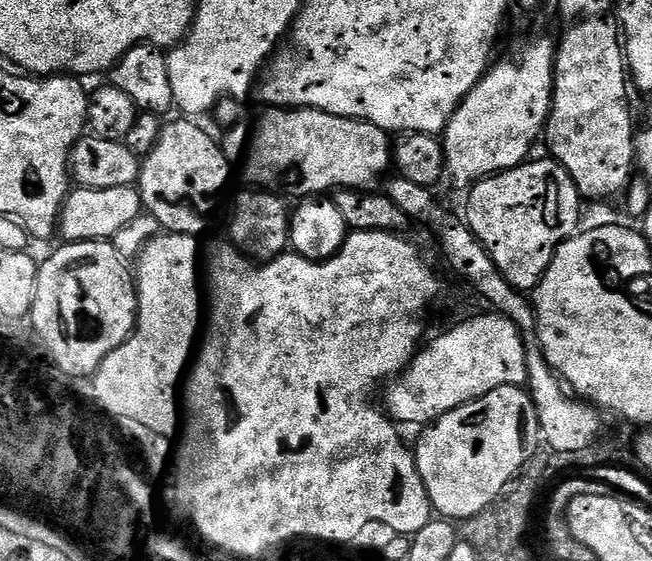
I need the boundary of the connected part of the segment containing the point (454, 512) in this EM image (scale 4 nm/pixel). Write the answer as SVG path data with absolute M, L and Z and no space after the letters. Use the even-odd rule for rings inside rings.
M502 386L498 390L490 390L490 394L486 394L482 398L478 398L474 402L470 402L466 406L458 406L458 410L450 410L450 414L446 414L442 418L438 418L433 424L427 425L423 429L424 432L420 436L420 441L414 444L414 455L416 457L416 465L418 466L418 474L422 474L422 482L424 483L424 494L430 498L433 509L443 519L453 522L467 522L473 516L477 516L480 512L485 512L487 508L492 507L492 503L504 493L504 487L520 475L520 471L527 464L530 457L537 455L538 449L541 447L542 437L540 435L540 423L536 417L536 407L532 401L531 395L523 387L515 388L514 386Z

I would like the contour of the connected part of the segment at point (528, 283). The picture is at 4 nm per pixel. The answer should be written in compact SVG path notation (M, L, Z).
M543 159L475 181L468 196L468 228L494 258L494 266L498 266L510 286L525 294L540 283L563 240L576 235L581 227L582 197L574 178L558 161Z

